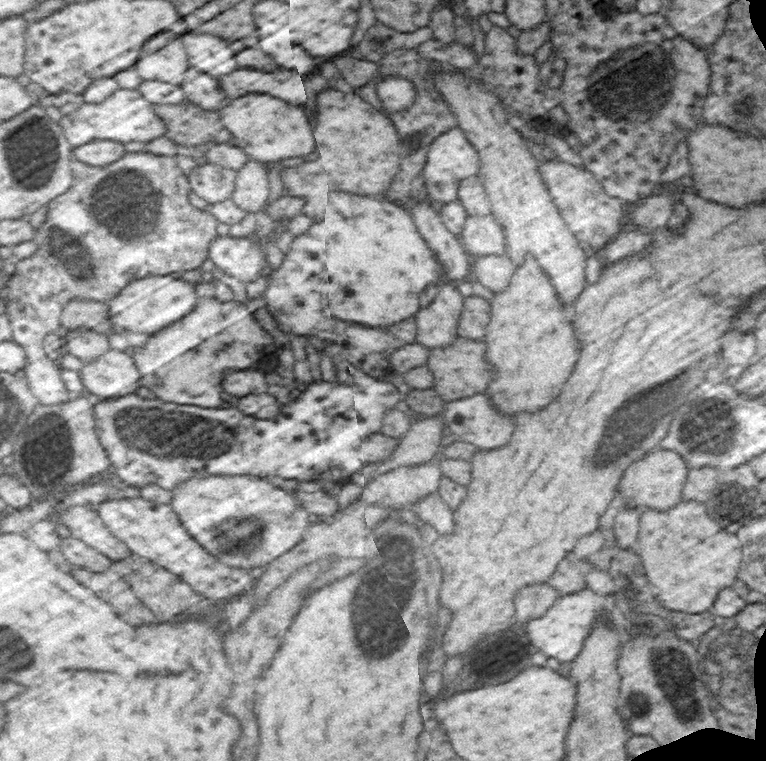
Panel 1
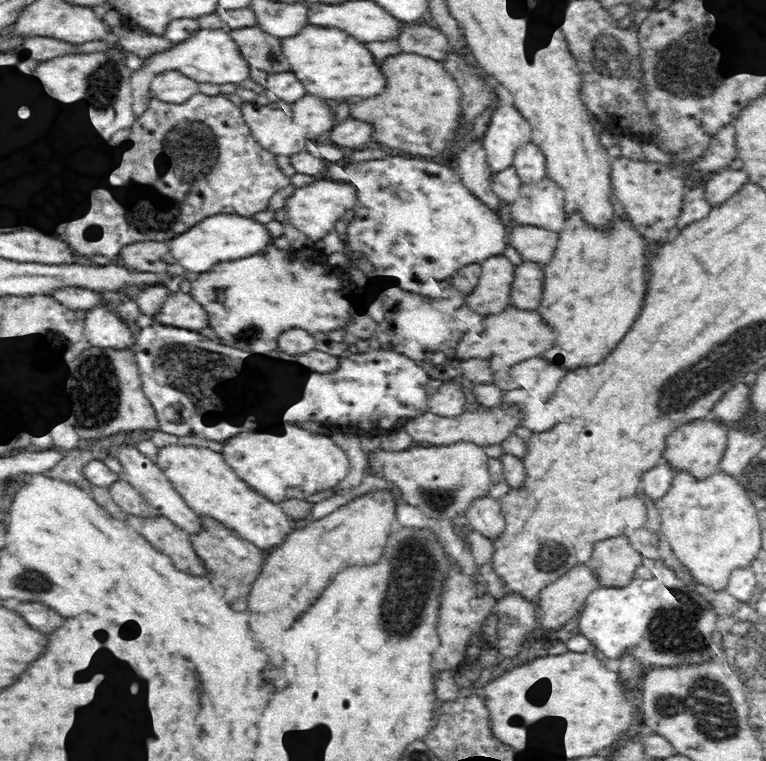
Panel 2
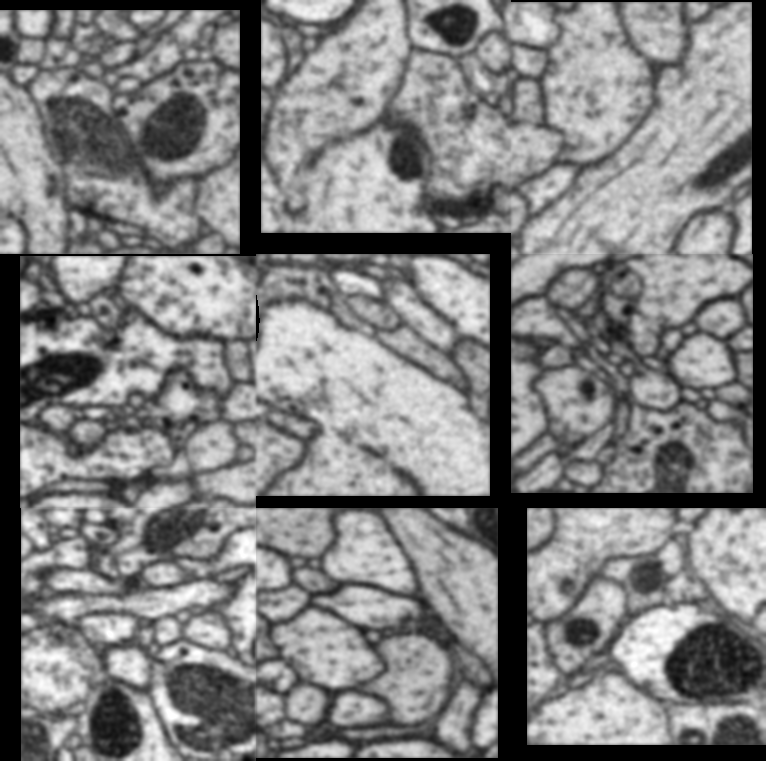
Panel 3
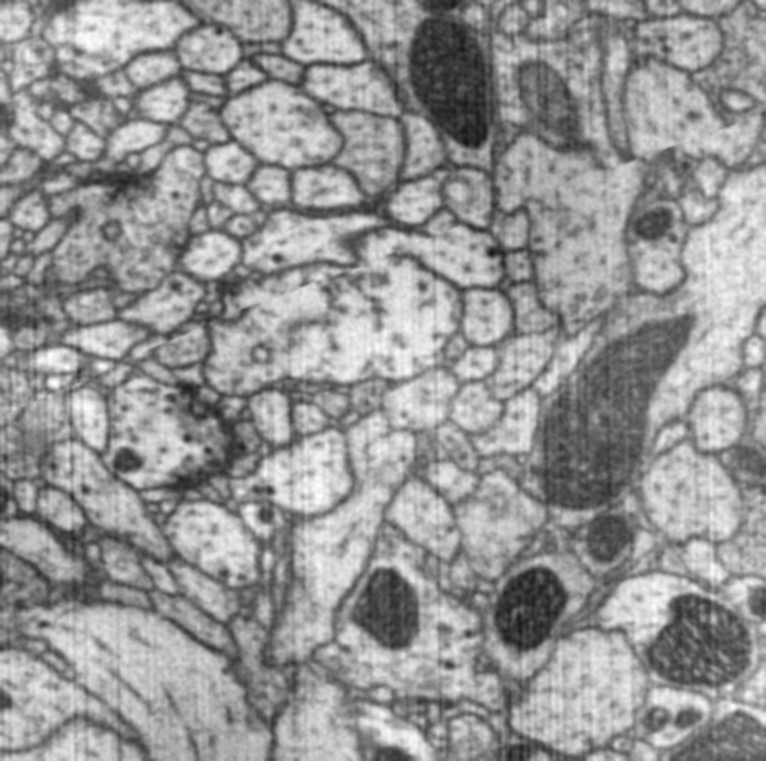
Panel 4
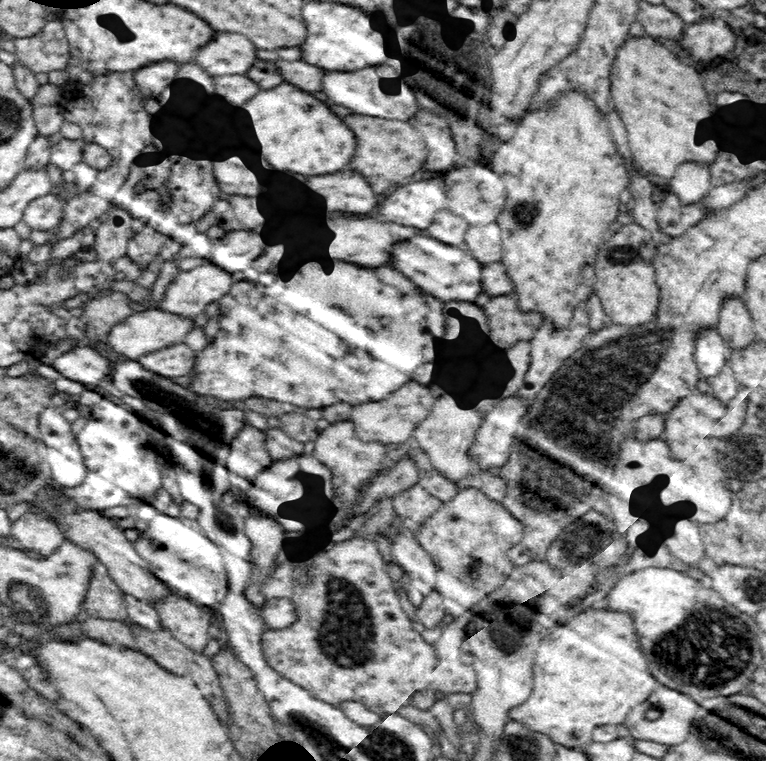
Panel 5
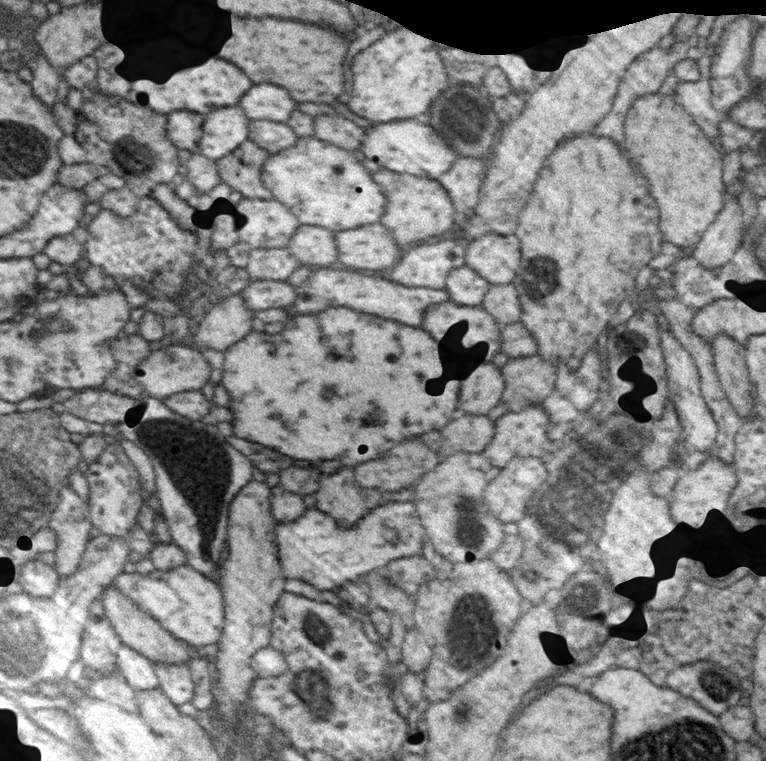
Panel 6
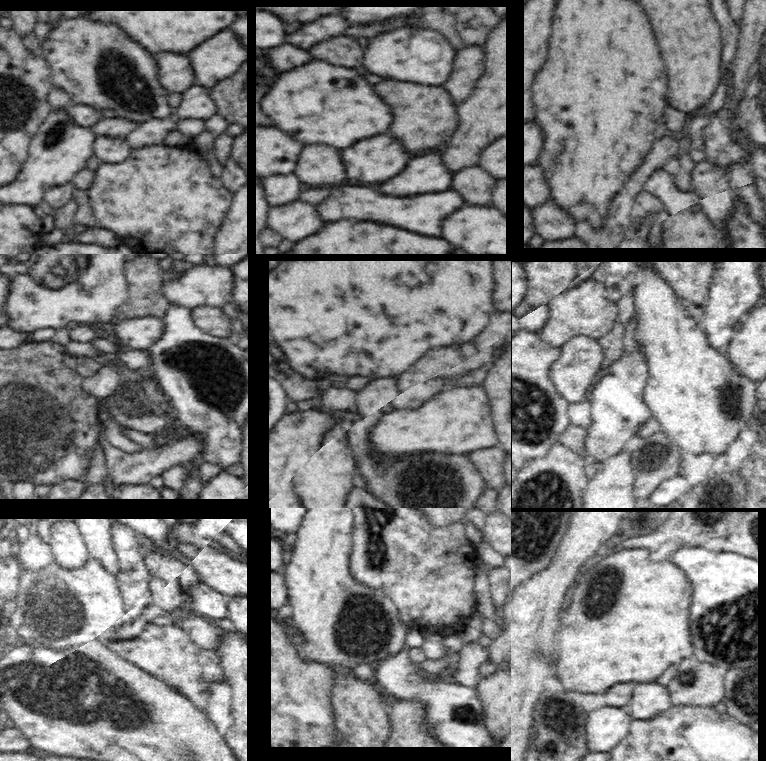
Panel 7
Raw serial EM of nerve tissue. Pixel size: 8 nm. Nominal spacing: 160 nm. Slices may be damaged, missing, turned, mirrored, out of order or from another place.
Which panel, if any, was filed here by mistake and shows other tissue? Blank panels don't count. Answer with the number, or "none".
none

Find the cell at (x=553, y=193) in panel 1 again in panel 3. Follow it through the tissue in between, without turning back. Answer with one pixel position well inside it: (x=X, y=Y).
(x=653, y=15)

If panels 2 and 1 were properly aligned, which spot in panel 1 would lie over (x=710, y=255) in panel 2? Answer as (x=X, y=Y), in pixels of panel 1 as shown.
(x=662, y=269)

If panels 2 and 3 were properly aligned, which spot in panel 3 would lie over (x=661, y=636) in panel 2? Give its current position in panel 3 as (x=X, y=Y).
(x=684, y=666)

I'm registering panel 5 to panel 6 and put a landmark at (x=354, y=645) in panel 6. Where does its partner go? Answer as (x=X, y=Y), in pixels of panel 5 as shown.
(x=364, y=588)

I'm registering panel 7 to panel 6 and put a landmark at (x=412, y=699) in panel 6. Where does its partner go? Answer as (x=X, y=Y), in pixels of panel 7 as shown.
(x=500, y=569)

